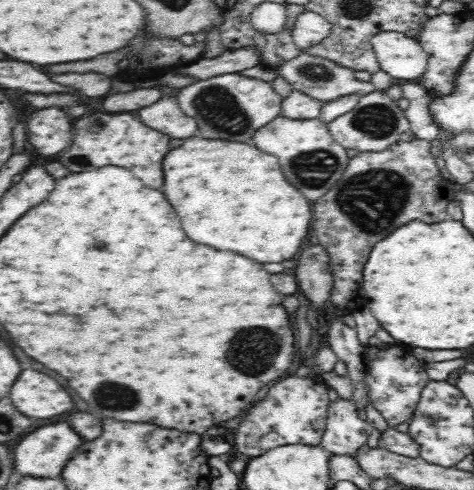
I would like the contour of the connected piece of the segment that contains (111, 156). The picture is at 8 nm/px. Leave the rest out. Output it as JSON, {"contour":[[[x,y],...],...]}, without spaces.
{"contour":[[[96,113],[90,117],[84,117],[74,123],[74,137],[72,145],[58,155],[58,159],[70,167],[70,171],[80,173],[92,167],[104,167],[104,165],[118,165],[130,169],[138,179],[144,181],[146,187],[160,189],[164,183],[162,173],[162,161],[166,153],[170,151],[170,137],[164,133],[156,133],[154,129],[148,129],[142,121],[138,121],[130,113]]]}

